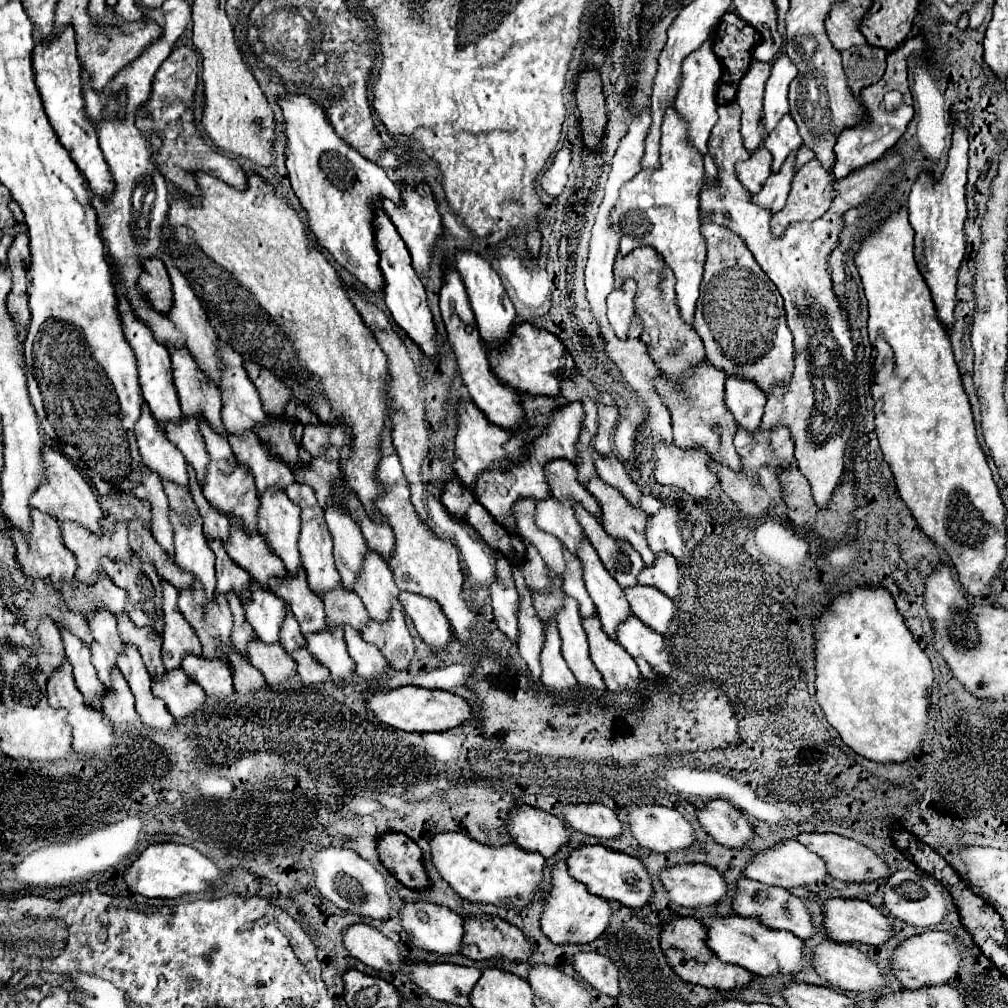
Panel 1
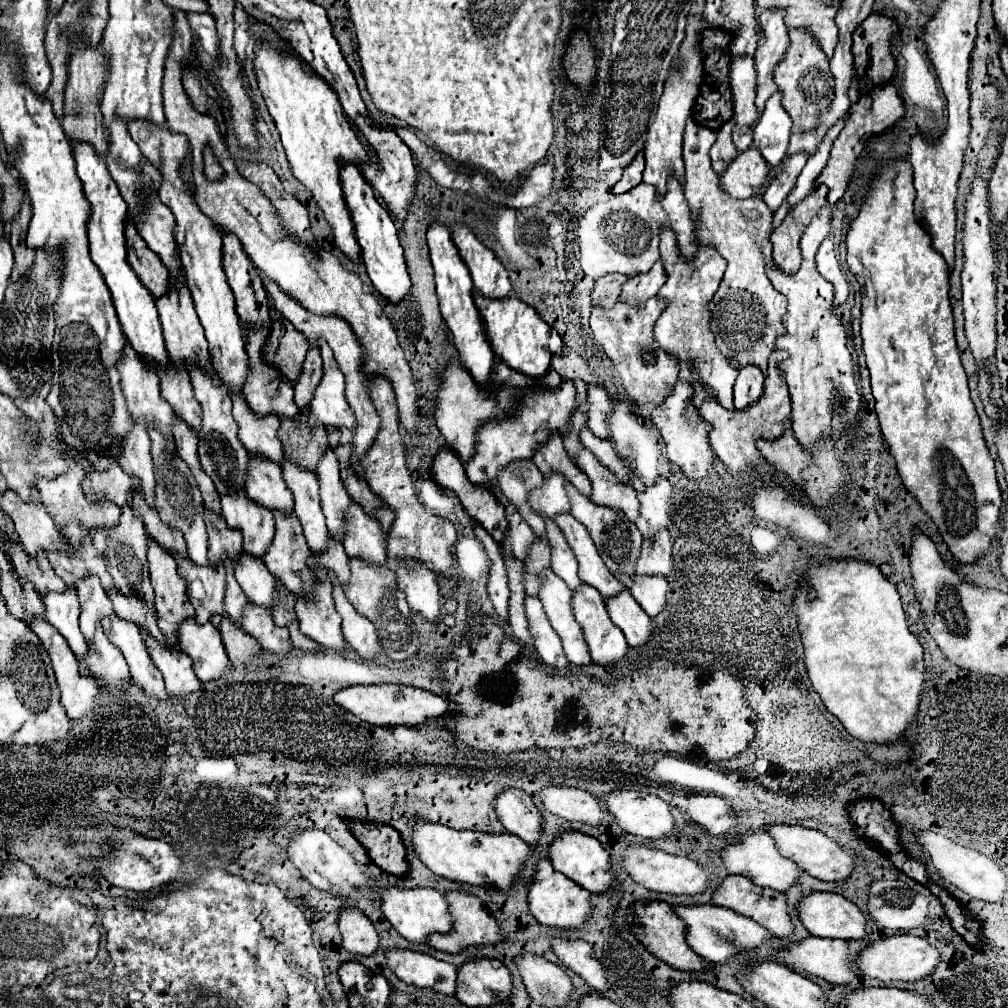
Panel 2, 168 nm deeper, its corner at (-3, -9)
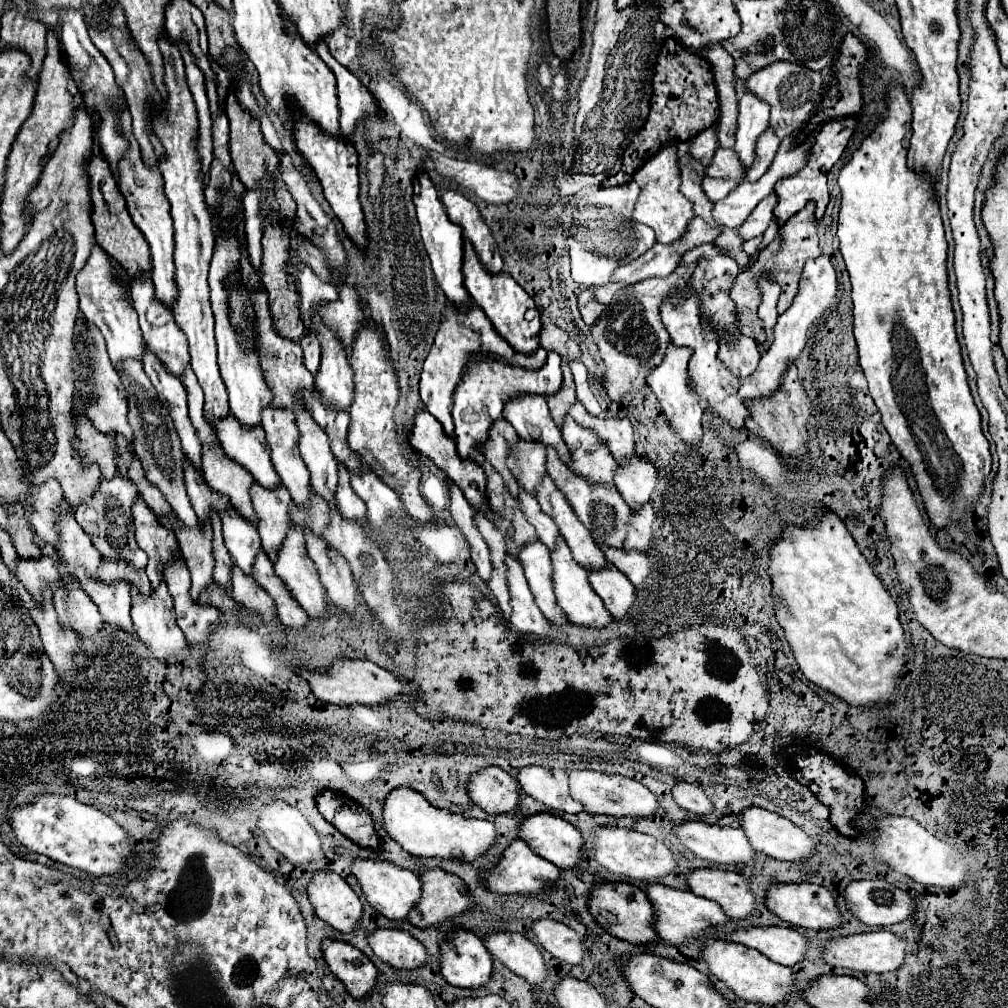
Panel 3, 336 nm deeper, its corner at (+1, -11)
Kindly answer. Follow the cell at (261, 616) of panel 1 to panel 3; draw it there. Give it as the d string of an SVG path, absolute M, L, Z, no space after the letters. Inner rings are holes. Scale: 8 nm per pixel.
M234 509L230 513L222 513L220 517L224 525L224 543L234 565L240 567L244 575L252 577L252 565L262 547L256 527L242 519Z

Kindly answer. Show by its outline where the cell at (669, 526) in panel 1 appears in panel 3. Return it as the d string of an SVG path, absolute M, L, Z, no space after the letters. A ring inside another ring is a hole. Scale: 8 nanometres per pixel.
M632 457L628 467L618 467L614 483L628 507L638 513L642 505L652 499L656 485L656 469L652 463Z

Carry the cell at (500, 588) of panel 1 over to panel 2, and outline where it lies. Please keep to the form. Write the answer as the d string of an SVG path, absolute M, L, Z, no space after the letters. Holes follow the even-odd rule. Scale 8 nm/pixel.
M472 523L474 525L474 535L478 537L478 541L482 541L488 557L490 557L490 577L488 577L488 595L498 611L498 615L502 619L508 617L508 595L510 595L510 589L508 589L508 577L506 577L506 569L504 569L504 559L498 551L498 543L492 541L492 537L488 537L488 531L478 525L478 523Z

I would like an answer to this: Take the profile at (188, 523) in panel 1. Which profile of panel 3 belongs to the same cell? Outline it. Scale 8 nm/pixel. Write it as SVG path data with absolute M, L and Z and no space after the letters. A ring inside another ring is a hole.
M128 359L124 365L124 375L122 383L128 391L128 421L130 427L134 429L134 451L136 457L140 459L144 473L152 485L160 489L160 493L166 497L166 501L172 505L172 511L176 519L180 519L186 527L196 527L198 517L190 505L190 499L186 495L186 485L184 485L184 453L180 449L180 439L176 435L172 417L168 411L162 407L150 379L146 377L140 361Z

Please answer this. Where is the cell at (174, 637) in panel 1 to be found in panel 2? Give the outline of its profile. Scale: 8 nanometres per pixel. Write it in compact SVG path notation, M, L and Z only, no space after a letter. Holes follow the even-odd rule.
M148 537L148 565L150 565L150 581L154 587L154 601L156 601L156 611L158 611L158 627L168 637L168 641L174 643L178 637L176 633L178 623L184 621L186 617L194 617L192 603L188 601L188 595L186 595L186 581L178 575L174 557L158 541L150 537Z

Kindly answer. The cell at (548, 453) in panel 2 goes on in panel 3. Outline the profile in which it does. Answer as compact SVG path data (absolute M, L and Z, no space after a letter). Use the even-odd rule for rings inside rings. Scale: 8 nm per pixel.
M522 395L512 399L504 407L504 417L512 423L518 437L524 441L540 441L544 445L552 445L560 459L568 465L570 455L564 445L560 429L554 425L546 399L540 395Z

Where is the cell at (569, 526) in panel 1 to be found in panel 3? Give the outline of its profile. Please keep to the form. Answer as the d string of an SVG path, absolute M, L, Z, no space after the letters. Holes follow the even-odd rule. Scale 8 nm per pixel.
M520 439L520 445L508 457L508 467L518 479L520 487L530 495L536 493L538 483L548 475L546 471L546 447L542 443L528 443Z

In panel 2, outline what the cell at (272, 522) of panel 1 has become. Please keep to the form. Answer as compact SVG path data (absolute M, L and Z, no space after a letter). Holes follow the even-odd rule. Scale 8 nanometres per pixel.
M248 455L248 457L250 457L246 469L248 497L268 509L280 509L284 513L290 513L294 509L294 499L292 491L286 487L282 479L280 465L272 463L262 455Z

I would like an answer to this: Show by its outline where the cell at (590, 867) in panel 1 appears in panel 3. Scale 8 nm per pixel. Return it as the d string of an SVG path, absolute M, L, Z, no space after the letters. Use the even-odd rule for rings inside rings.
M540 813L528 817L518 835L532 847L536 855L556 863L560 869L576 869L582 861L580 831L558 815Z

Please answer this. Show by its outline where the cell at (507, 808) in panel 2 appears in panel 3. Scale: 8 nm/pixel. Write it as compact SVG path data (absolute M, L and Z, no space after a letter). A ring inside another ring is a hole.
M488 767L472 775L468 795L488 815L508 815L518 809L520 783L500 767Z

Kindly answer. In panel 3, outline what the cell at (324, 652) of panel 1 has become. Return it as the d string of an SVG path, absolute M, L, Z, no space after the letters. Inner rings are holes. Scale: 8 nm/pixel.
M296 525L290 527L288 537L286 537L286 541L284 541L284 547L280 547L280 551L278 551L278 559L276 559L276 563L274 563L274 571L276 571L276 575L284 581L286 589L288 589L290 595L292 595L292 599L306 611L306 615L308 615L310 619L324 621L324 617L326 617L326 607L328 607L326 595L324 595L324 585L320 583L318 571L316 571L312 559L310 559L308 553L306 553L306 541L304 541L304 533L302 533L300 527L296 527Z

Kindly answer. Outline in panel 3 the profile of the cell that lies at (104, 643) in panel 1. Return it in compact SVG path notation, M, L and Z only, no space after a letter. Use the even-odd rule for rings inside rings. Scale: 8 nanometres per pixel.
M64 503L64 509L60 509L58 527L62 533L62 545L60 545L60 559L64 565L64 571L78 579L80 567L96 579L96 569L100 565L100 553L92 547L90 537L80 529L80 525L74 519L74 507Z

